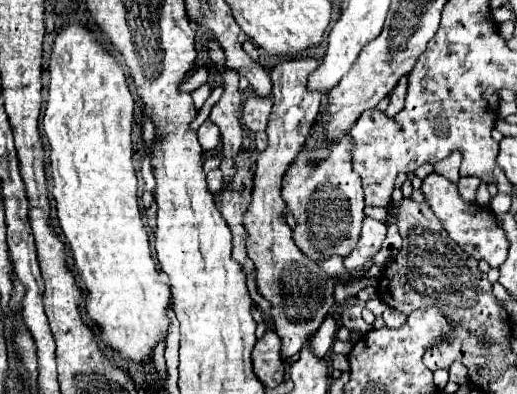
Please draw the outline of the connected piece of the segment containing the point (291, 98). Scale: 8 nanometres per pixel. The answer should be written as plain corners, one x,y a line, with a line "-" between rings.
314,58
302,60
282,60
270,70
270,78
274,84
272,90
272,114
266,128
268,146
256,160
256,174
254,174
254,188
252,200
248,204
248,212
244,214
244,228
248,232
248,256
256,266
256,290
262,298
272,304
272,326
282,340
280,356
288,360
290,356
298,354
312,334
320,328
324,318
330,314
334,306
334,288
338,280
334,276
326,276
322,268
312,262
308,256
300,252
300,248
292,240
292,230
284,220
286,202
282,200
282,180
290,164
294,164
300,148
304,146
306,138
310,136
314,118
320,112
322,92
310,92
306,88
310,72
318,66

